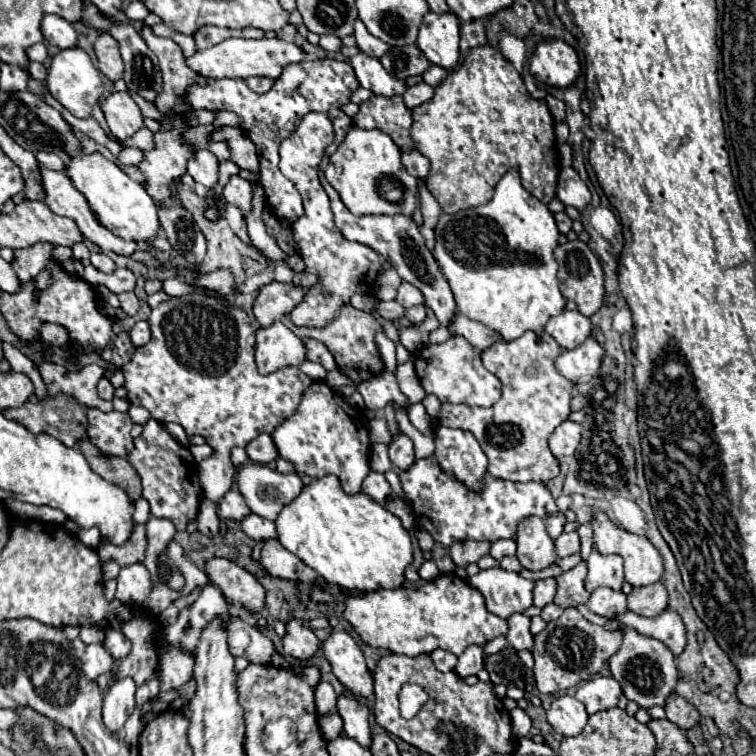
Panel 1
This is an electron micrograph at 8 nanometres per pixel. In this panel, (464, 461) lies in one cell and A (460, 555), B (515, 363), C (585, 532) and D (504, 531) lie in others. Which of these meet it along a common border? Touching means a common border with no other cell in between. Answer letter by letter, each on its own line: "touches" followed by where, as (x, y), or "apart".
A: apart
B: touches (474, 438)
C: apart
D: touches (456, 477)

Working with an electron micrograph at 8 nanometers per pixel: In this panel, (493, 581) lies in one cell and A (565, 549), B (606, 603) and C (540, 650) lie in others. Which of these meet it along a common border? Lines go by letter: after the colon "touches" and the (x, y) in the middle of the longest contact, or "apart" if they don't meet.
A: apart
B: apart
C: apart

